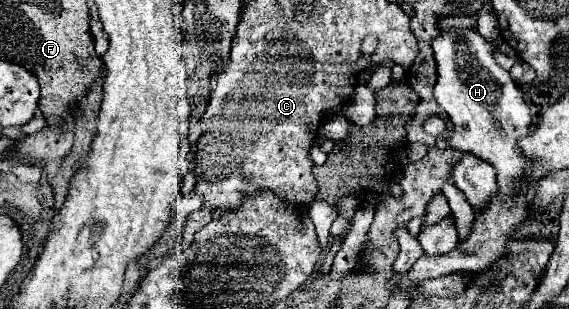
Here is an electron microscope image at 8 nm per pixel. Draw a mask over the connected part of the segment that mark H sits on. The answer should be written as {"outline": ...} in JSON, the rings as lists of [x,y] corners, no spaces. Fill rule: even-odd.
{"outline":[[[451,29],[445,31],[433,43],[435,59],[437,59],[437,83],[435,83],[435,99],[445,109],[449,119],[455,125],[455,133],[451,137],[453,149],[463,153],[473,153],[483,161],[491,163],[497,171],[499,195],[489,203],[489,207],[475,219],[473,233],[467,241],[455,249],[453,255],[447,257],[429,257],[423,255],[411,267],[403,279],[419,281],[429,277],[441,277],[453,271],[469,271],[483,273],[501,257],[507,257],[507,245],[511,235],[531,217],[531,197],[529,193],[529,177],[531,159],[523,155],[519,149],[519,139],[531,133],[531,111],[525,103],[523,91],[511,79],[509,71],[501,69],[493,57],[489,43],[471,29]]]}

